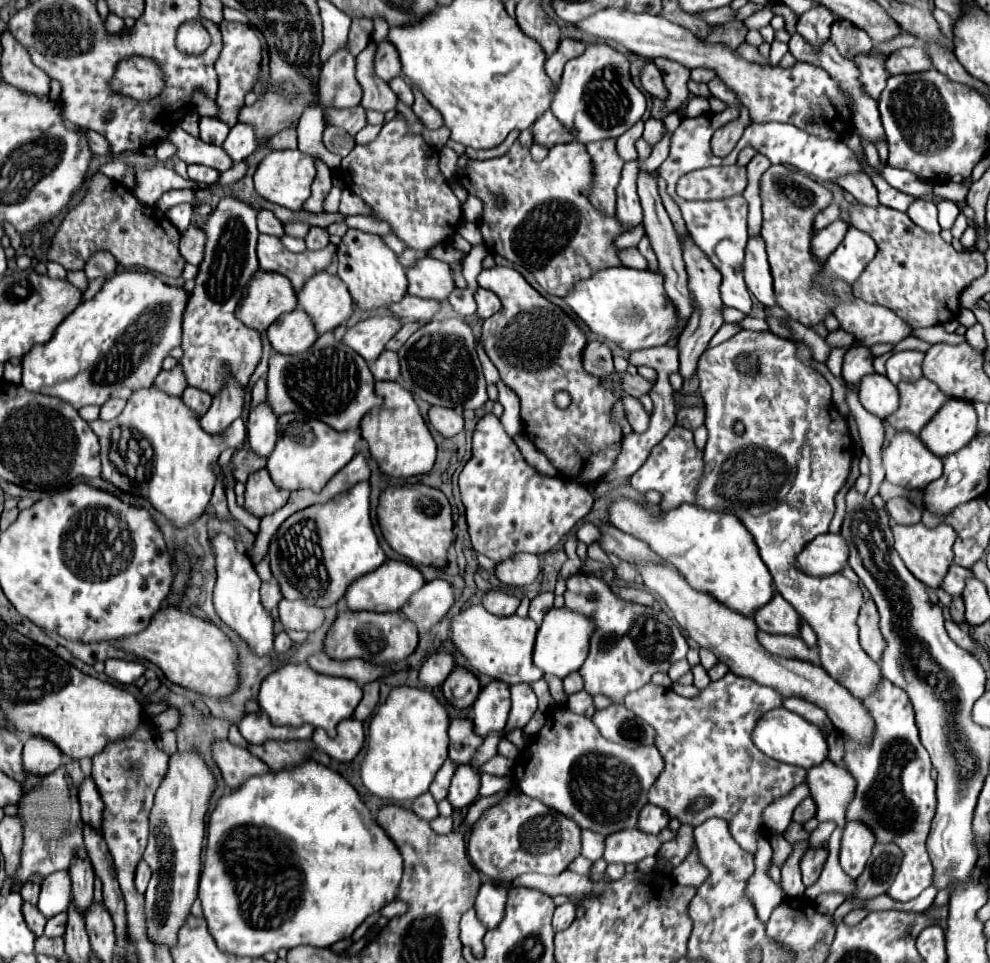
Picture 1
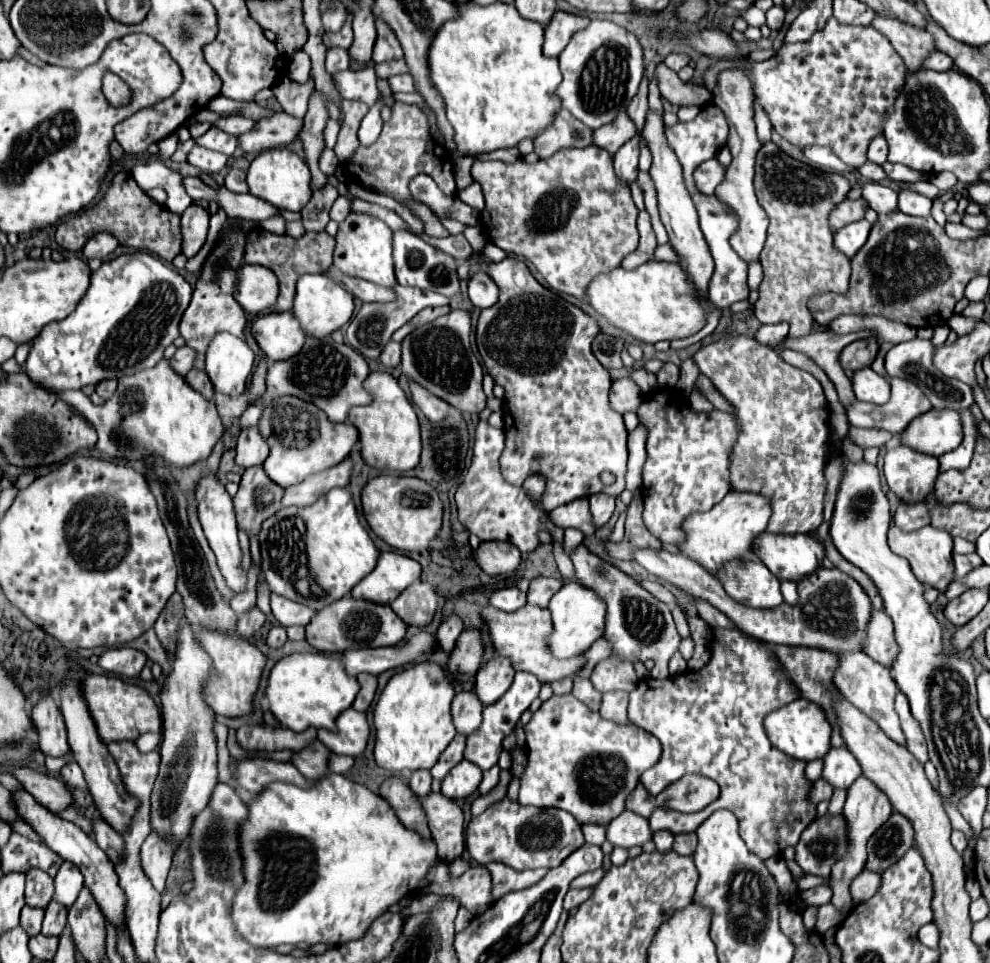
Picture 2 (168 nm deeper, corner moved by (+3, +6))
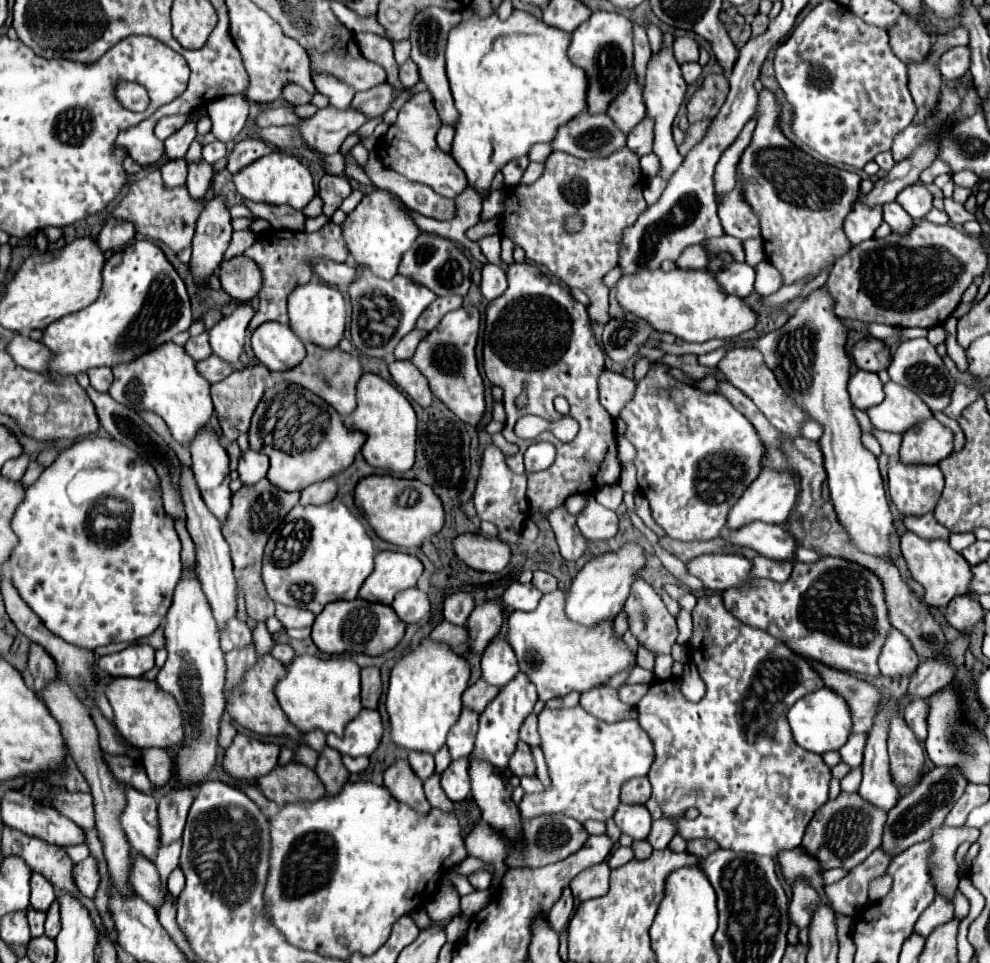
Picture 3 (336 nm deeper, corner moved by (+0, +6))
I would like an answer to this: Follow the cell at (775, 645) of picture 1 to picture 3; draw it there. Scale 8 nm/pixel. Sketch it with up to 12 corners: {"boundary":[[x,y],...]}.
{"boundary":[[809,661],[823,685],[845,699],[853,727],[873,727],[879,691],[839,669]]}

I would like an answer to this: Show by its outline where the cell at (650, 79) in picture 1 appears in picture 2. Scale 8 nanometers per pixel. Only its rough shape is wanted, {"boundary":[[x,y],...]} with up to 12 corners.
{"boundary":[[664,63],[656,67],[662,97],[678,107],[706,105],[712,93],[684,83]]}

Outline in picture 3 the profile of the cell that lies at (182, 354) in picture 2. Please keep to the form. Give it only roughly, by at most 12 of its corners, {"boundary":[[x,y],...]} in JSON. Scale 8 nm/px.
{"boundary":[[201,333],[185,343],[185,351],[193,361],[211,355],[209,335]]}

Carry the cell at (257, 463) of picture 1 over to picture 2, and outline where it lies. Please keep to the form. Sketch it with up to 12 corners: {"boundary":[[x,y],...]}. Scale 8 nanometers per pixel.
{"boundary":[[226,449],[220,459],[220,475],[242,473],[234,465],[234,449]]}

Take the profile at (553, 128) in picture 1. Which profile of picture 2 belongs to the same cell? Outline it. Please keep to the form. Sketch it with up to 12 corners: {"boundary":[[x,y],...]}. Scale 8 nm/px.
{"boundary":[[562,109],[534,139],[546,159],[566,147],[592,145],[590,127]]}

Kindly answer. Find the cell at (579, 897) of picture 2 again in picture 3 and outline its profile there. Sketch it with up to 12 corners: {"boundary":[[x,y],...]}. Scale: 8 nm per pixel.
{"boundary":[[607,863],[581,871],[571,881],[579,901],[609,889]]}

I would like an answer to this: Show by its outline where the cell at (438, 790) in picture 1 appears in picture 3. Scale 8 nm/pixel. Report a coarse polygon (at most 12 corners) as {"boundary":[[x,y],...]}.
{"boundary":[[463,709],[449,731],[447,747],[453,761],[471,755],[477,719]]}

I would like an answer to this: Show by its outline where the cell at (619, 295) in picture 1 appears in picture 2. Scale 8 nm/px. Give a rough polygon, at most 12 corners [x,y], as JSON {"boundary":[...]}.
{"boundary":[[678,263],[616,267],[588,303],[644,343],[684,339],[706,323]]}

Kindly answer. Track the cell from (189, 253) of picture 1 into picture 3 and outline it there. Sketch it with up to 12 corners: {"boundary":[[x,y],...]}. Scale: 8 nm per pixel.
{"boundary":[[189,165],[187,189],[193,201],[205,201],[213,167]]}

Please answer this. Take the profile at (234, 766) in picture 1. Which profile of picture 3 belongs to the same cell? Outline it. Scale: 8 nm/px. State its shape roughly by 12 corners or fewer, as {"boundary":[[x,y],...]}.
{"boundary":[[301,763],[277,765],[257,779],[263,795],[279,807],[317,801],[325,787]]}

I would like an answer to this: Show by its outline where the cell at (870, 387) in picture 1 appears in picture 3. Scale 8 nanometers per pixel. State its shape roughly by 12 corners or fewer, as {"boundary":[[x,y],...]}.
{"boundary":[[877,373],[849,379],[853,407],[867,411],[885,399]]}

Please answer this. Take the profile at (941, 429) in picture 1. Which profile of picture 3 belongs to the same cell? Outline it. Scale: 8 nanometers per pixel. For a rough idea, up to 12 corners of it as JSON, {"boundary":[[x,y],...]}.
{"boundary":[[935,417],[903,433],[901,461],[937,465],[953,431]]}

